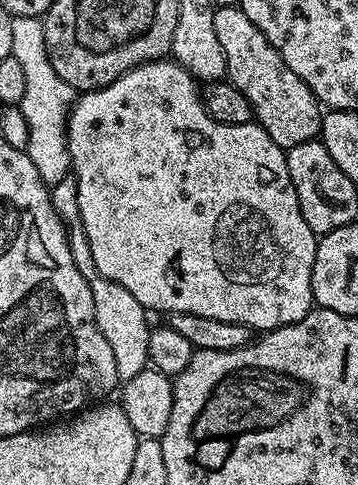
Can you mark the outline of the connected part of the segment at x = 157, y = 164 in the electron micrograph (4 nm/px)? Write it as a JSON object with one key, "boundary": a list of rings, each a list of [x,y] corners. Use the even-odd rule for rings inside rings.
{"boundary":[[[174,60],[146,62],[140,66],[134,66],[132,70],[126,70],[120,78],[113,80],[113,84],[102,86],[99,90],[88,90],[80,93],[71,106],[71,114],[67,118],[67,147],[71,157],[71,174],[77,184],[77,202],[78,207],[81,208],[81,220],[85,228],[85,236],[89,240],[89,252],[93,252],[93,264],[97,268],[97,272],[101,272],[109,280],[121,284],[121,288],[125,288],[125,292],[129,292],[148,311],[163,310],[162,312],[167,314],[209,316],[209,320],[225,320],[233,324],[248,326],[252,332],[270,332],[282,326],[300,322],[313,309],[311,269],[315,259],[317,235],[309,228],[309,224],[305,224],[305,216],[301,216],[301,204],[297,200],[297,192],[293,188],[293,180],[289,180],[289,164],[287,163],[285,151],[277,144],[273,144],[273,140],[269,137],[269,132],[265,132],[265,128],[261,128],[254,121],[249,124],[221,124],[217,120],[213,120],[213,116],[203,104],[200,83],[184,66],[180,66],[178,62]]]}

